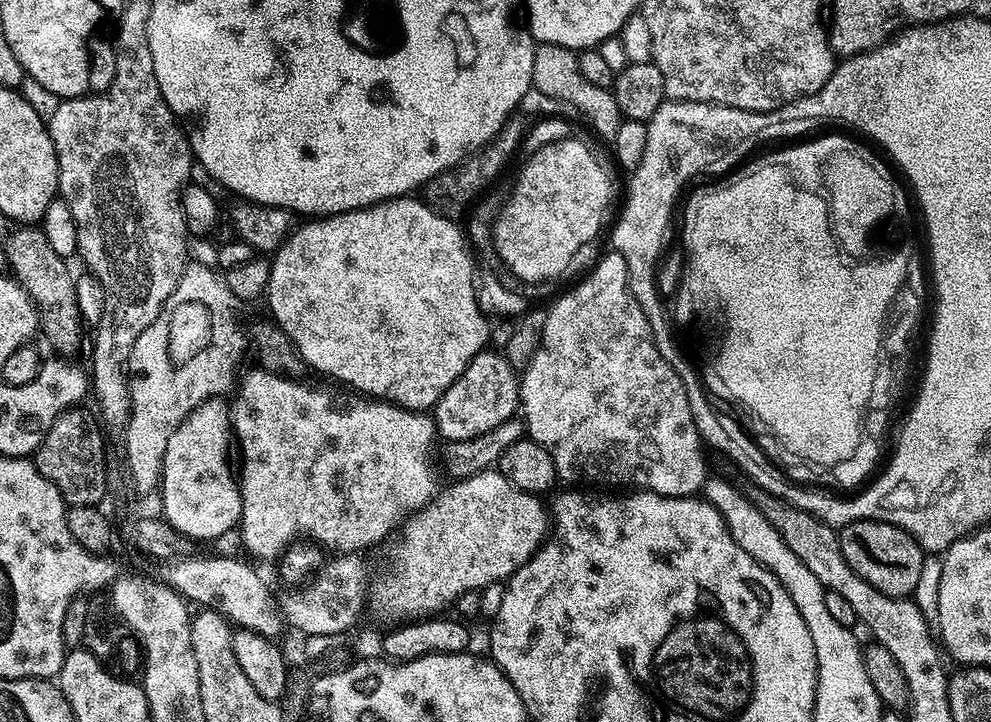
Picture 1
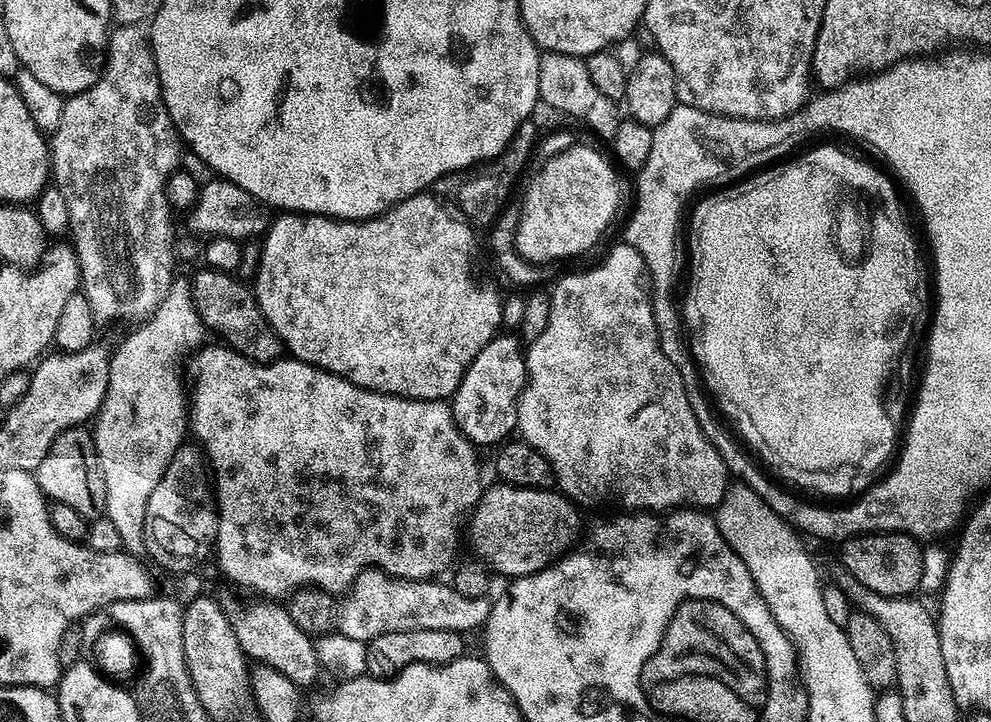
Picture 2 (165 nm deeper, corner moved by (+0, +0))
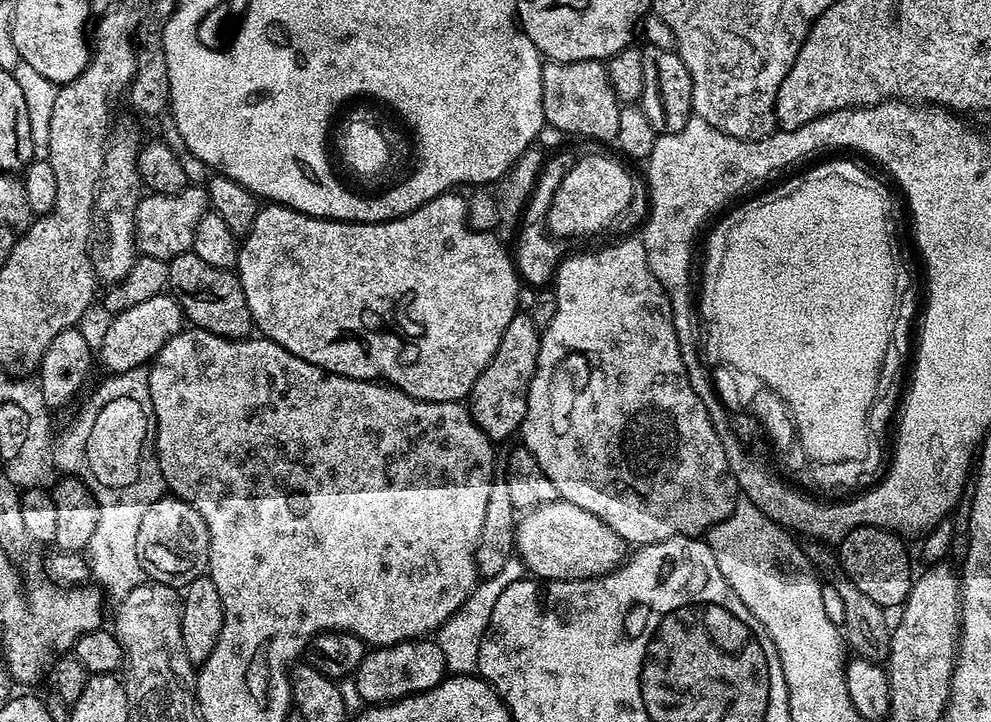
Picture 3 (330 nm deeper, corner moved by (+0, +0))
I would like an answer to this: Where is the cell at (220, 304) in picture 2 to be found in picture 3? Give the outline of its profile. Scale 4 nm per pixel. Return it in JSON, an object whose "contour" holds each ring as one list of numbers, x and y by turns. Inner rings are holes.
{"contour":[[190,252,178,254,168,263,167,291,176,299,183,319,193,329,209,332,227,340,247,340,253,335,254,325,250,306,246,306,246,294,235,271,210,266]]}

